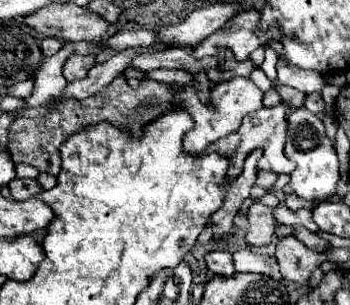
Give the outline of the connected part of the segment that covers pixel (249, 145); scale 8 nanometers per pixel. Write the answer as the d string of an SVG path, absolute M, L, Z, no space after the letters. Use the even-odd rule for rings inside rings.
M276 105L276 107L262 107L254 113L248 113L244 119L242 119L242 125L240 129L236 129L234 133L230 133L228 137L212 143L208 147L208 151L220 151L220 153L226 153L226 155L232 155L232 165L230 165L230 177L238 177L238 173L242 171L242 165L244 165L244 159L246 155L256 149L256 147L262 147L264 149L264 155L260 157L258 161L258 169L264 169L264 171L274 171L274 173L290 173L294 167L290 167L290 161L284 157L284 141L286 141L286 129L288 129L288 119L286 119L286 105Z

